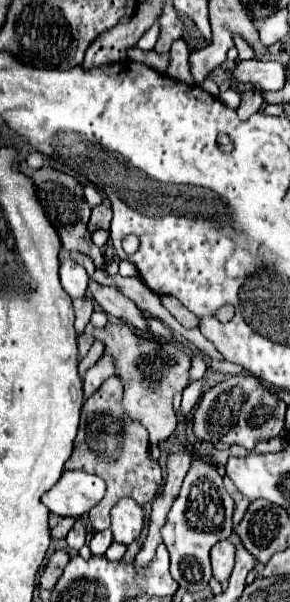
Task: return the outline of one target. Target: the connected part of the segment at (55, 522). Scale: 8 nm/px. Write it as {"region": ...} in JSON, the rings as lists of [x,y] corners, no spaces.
{"region":[[[50,514],[50,536],[52,538],[66,538],[66,534],[74,526],[74,522],[76,522],[74,518],[62,518],[62,516]]]}

